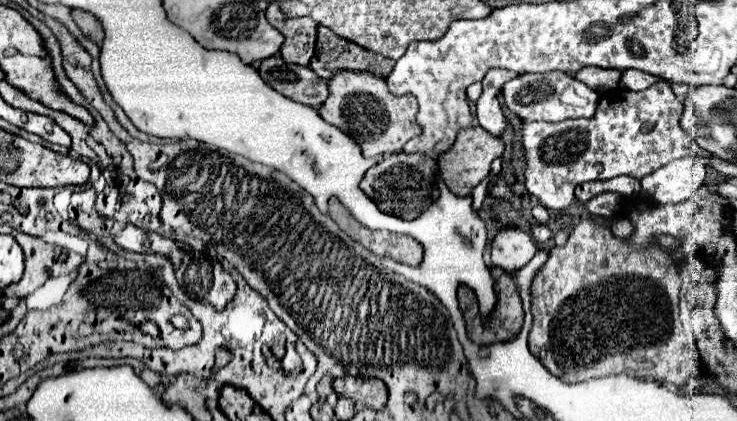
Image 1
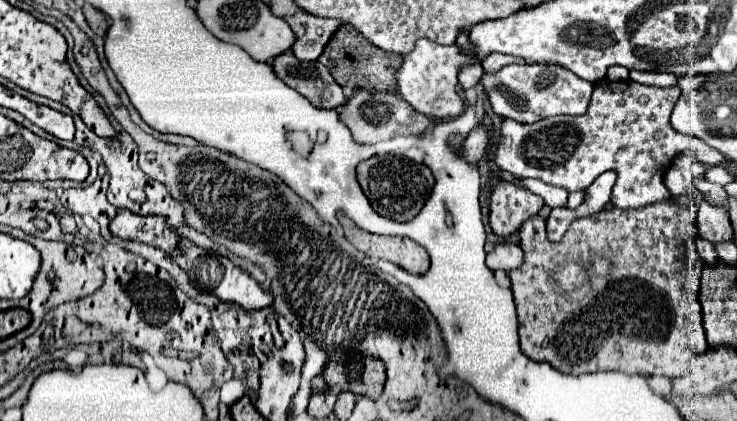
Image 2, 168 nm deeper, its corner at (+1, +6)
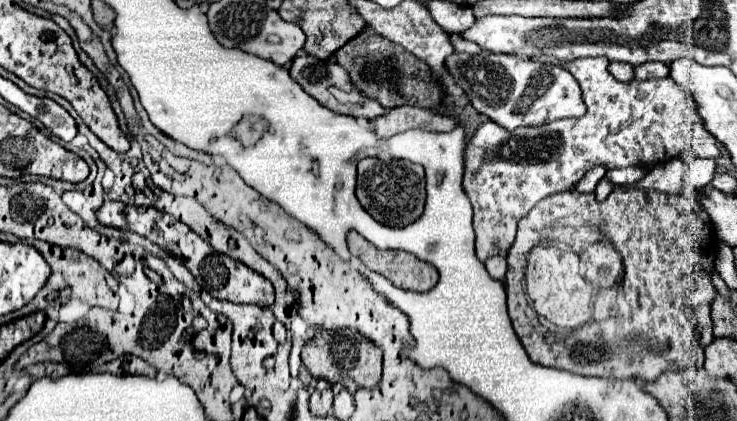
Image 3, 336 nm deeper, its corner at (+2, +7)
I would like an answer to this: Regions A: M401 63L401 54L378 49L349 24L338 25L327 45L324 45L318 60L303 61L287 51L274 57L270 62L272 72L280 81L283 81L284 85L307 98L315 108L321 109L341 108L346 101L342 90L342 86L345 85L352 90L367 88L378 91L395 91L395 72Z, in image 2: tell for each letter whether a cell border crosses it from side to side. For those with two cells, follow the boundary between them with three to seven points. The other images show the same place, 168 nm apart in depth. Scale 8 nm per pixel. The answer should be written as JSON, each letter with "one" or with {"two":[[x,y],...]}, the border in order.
{"A":{"two":[[318,59],[329,72],[341,86]]}}

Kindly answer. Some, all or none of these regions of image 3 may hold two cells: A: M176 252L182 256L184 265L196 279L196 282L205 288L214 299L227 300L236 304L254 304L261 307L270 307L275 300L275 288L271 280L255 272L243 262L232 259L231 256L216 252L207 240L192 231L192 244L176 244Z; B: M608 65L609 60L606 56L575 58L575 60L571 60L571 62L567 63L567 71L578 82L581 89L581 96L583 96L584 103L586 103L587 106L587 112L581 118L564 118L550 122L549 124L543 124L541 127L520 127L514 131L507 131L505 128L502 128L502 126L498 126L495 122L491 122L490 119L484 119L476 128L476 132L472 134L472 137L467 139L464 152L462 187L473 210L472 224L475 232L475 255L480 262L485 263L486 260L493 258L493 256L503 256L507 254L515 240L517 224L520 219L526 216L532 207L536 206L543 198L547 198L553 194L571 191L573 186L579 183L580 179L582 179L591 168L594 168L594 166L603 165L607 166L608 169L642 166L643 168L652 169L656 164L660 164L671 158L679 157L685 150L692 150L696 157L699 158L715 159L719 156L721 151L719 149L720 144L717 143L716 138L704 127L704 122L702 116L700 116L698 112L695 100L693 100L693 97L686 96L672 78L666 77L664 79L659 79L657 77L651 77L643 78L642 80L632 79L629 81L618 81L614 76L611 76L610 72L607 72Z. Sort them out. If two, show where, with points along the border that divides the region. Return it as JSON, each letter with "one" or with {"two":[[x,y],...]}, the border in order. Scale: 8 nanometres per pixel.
{"A":"one","B":"one"}

